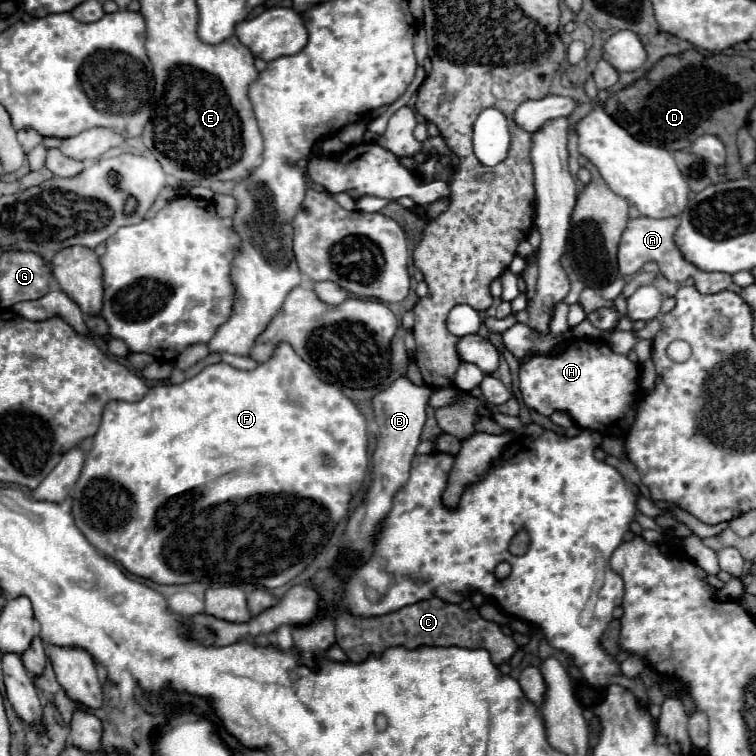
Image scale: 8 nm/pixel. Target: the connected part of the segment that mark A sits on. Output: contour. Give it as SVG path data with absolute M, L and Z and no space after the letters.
M671 216L671 218L663 218L663 220L655 220L655 218L635 218L627 224L621 244L619 244L619 272L621 276L625 274L637 274L637 270L645 264L645 262L657 262L657 264L665 264L667 262L667 280L671 282L685 282L687 278L695 278L701 270L697 266L693 266L691 262L685 260L685 256L681 254L679 246L675 244L673 234L677 232L679 226L679 218Z

